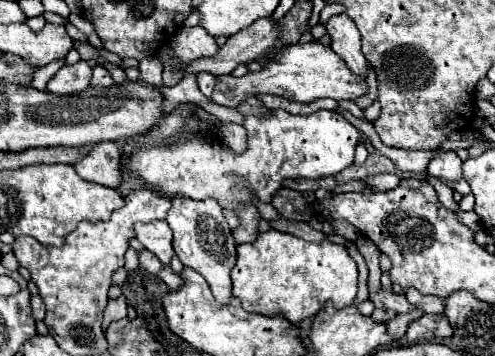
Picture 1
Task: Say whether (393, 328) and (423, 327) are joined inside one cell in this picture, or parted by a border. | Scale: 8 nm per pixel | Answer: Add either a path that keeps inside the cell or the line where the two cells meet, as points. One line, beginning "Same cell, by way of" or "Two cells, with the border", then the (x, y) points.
Two cells, with the border (403, 340), (406, 335), (406, 332), (409, 330), (409, 325), (414, 320), (421, 318), (425, 313)

